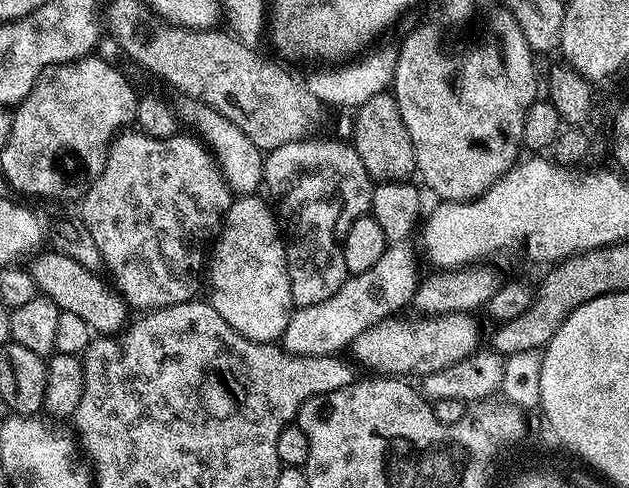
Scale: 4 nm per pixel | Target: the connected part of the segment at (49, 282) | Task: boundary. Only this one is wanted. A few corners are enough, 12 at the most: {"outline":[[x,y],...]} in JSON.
{"outline":[[56,250],[31,256],[43,296],[97,334],[123,330],[128,307],[95,272]]}

